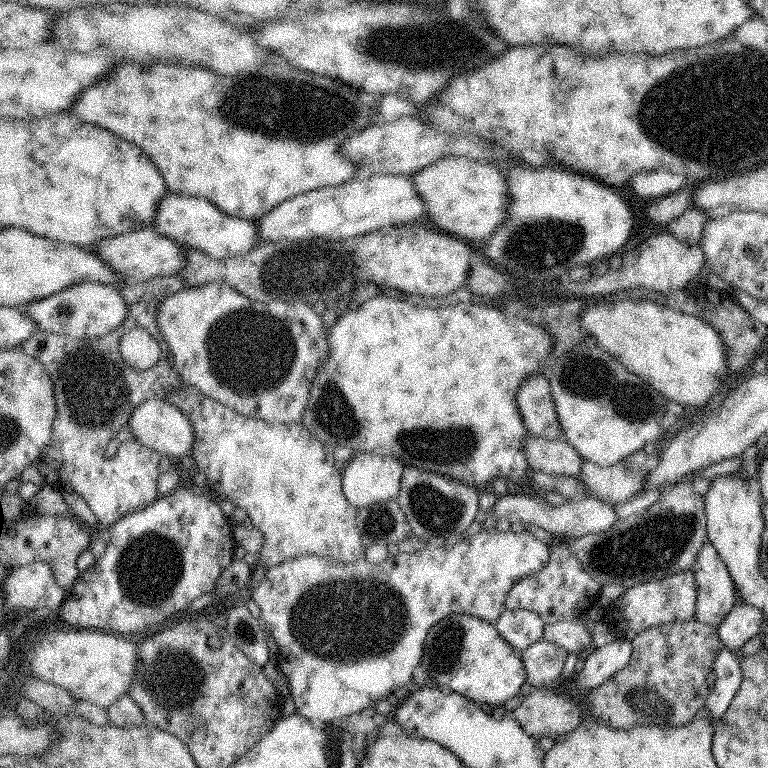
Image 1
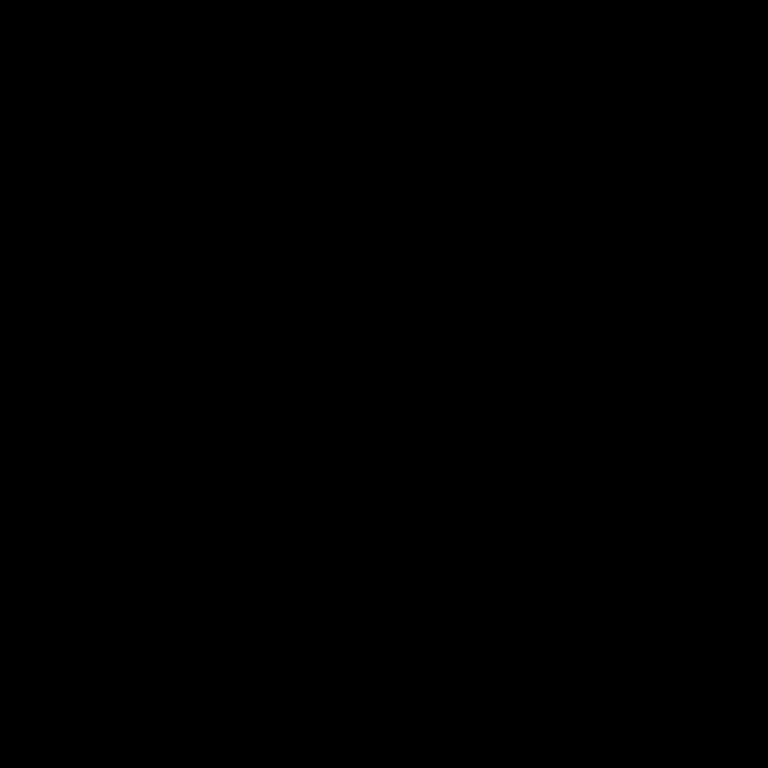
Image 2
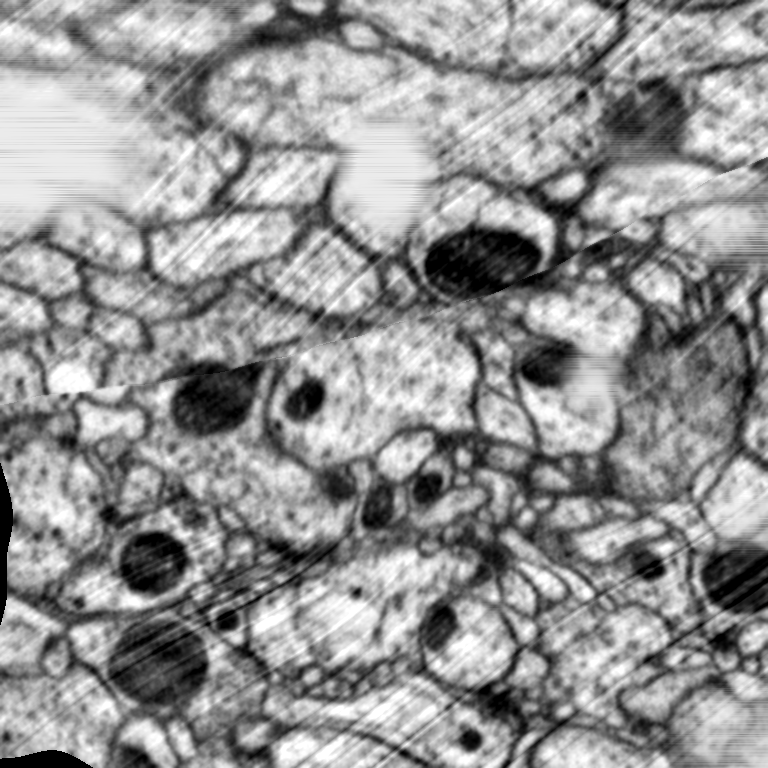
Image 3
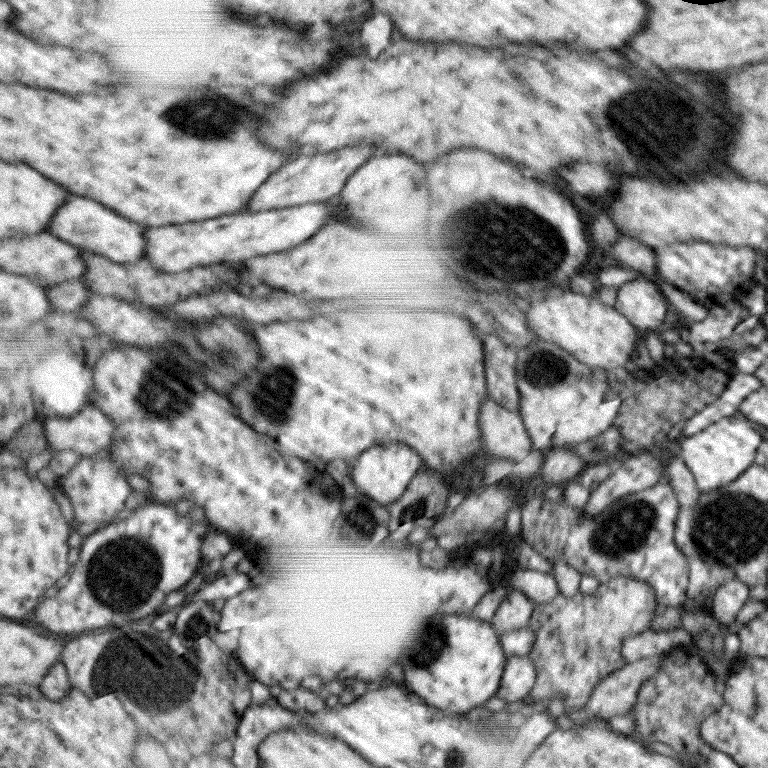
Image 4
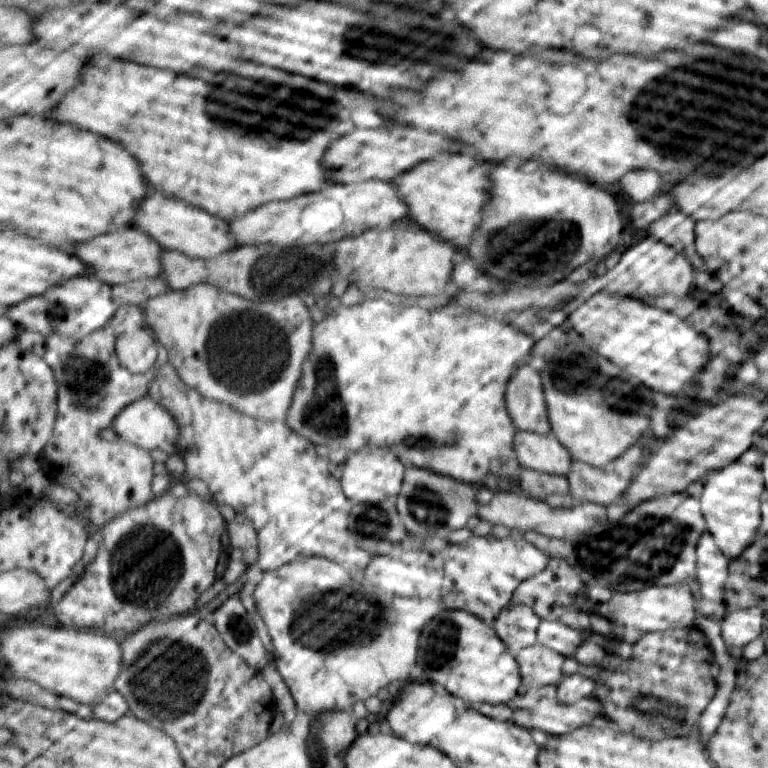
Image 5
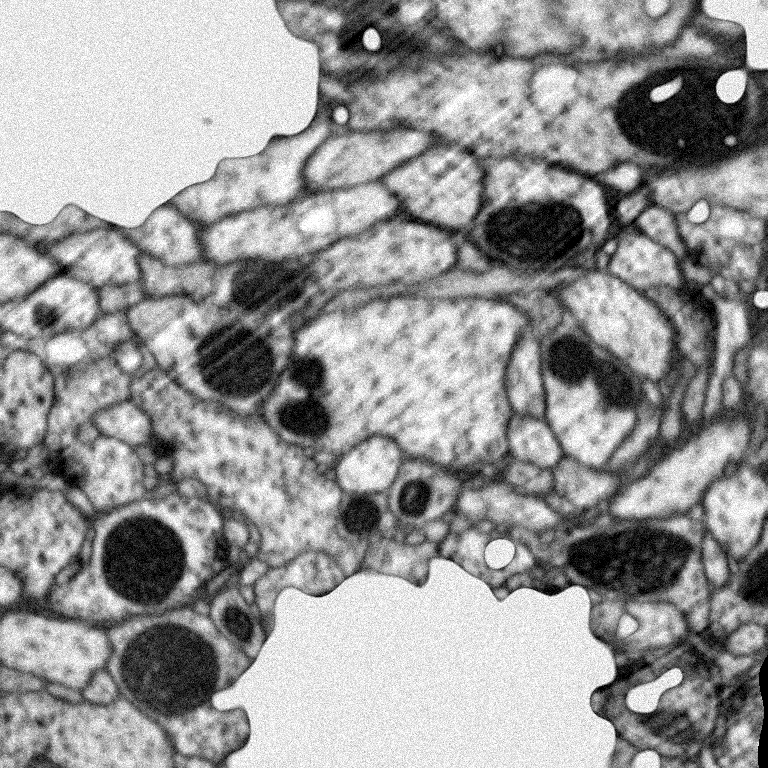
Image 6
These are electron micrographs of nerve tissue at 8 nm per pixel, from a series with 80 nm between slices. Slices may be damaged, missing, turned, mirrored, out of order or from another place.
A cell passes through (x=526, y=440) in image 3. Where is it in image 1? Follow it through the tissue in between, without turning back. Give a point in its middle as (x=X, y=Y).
(x=555, y=457)

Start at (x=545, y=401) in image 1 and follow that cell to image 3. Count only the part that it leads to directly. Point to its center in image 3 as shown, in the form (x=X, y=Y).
(x=497, y=355)

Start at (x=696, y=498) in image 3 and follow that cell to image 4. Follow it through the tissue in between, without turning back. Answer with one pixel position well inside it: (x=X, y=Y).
(x=743, y=386)

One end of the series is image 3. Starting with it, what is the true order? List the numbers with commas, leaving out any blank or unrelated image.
3, 4, 6, 5, 1

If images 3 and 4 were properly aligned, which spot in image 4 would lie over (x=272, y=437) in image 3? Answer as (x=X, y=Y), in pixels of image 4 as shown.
(x=229, y=427)

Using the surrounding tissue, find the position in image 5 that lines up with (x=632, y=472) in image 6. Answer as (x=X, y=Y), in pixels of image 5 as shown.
(x=630, y=465)

